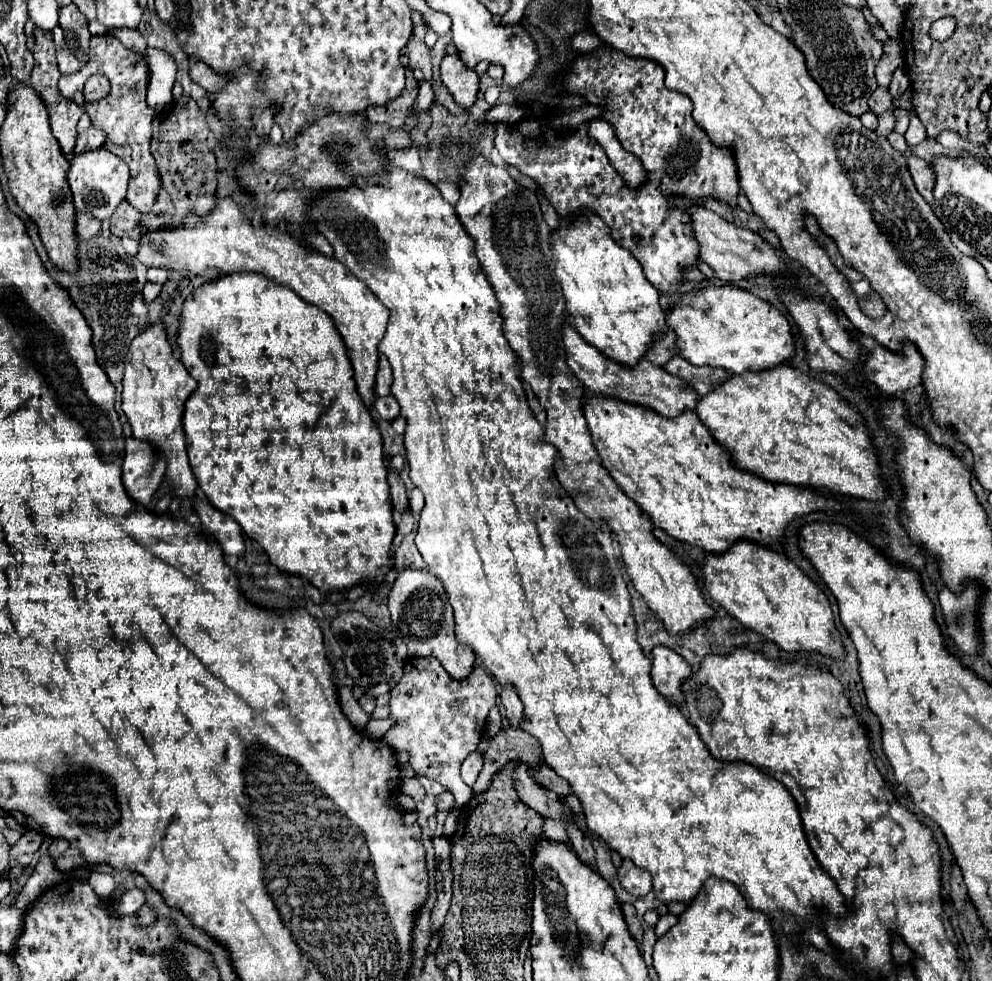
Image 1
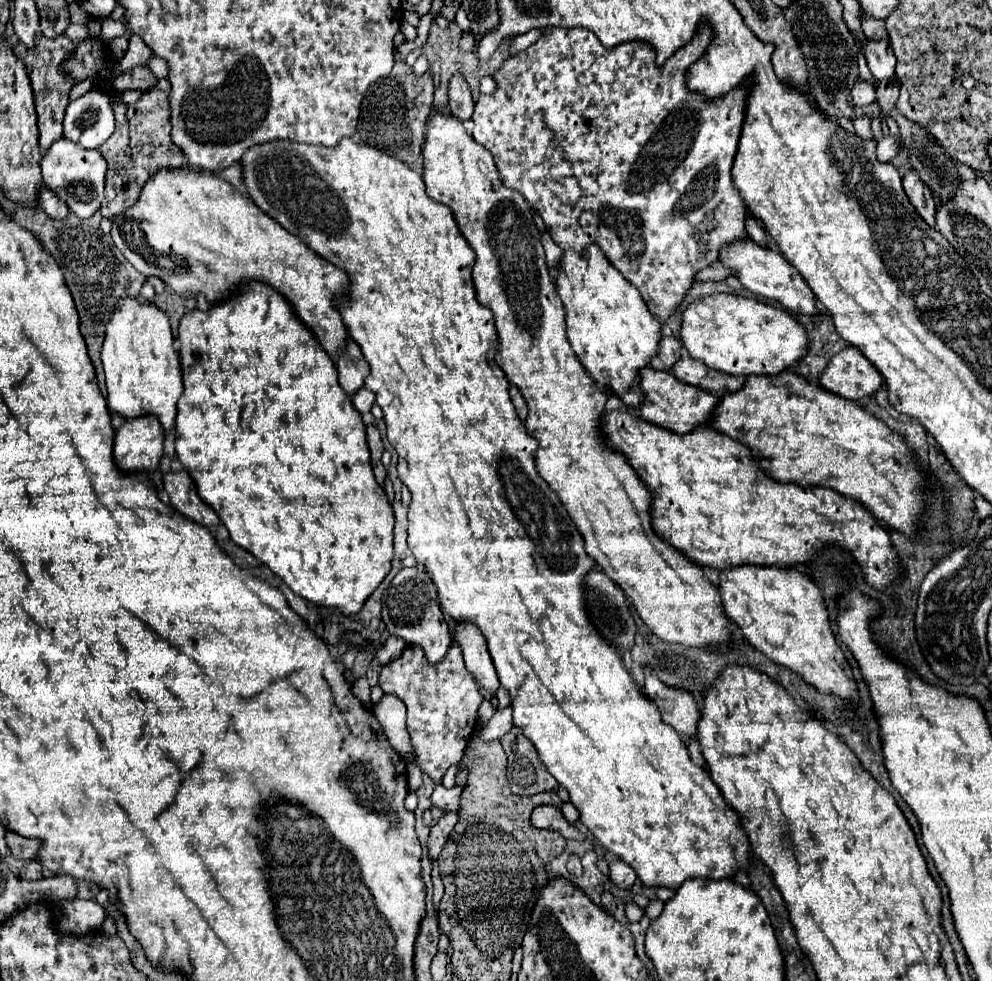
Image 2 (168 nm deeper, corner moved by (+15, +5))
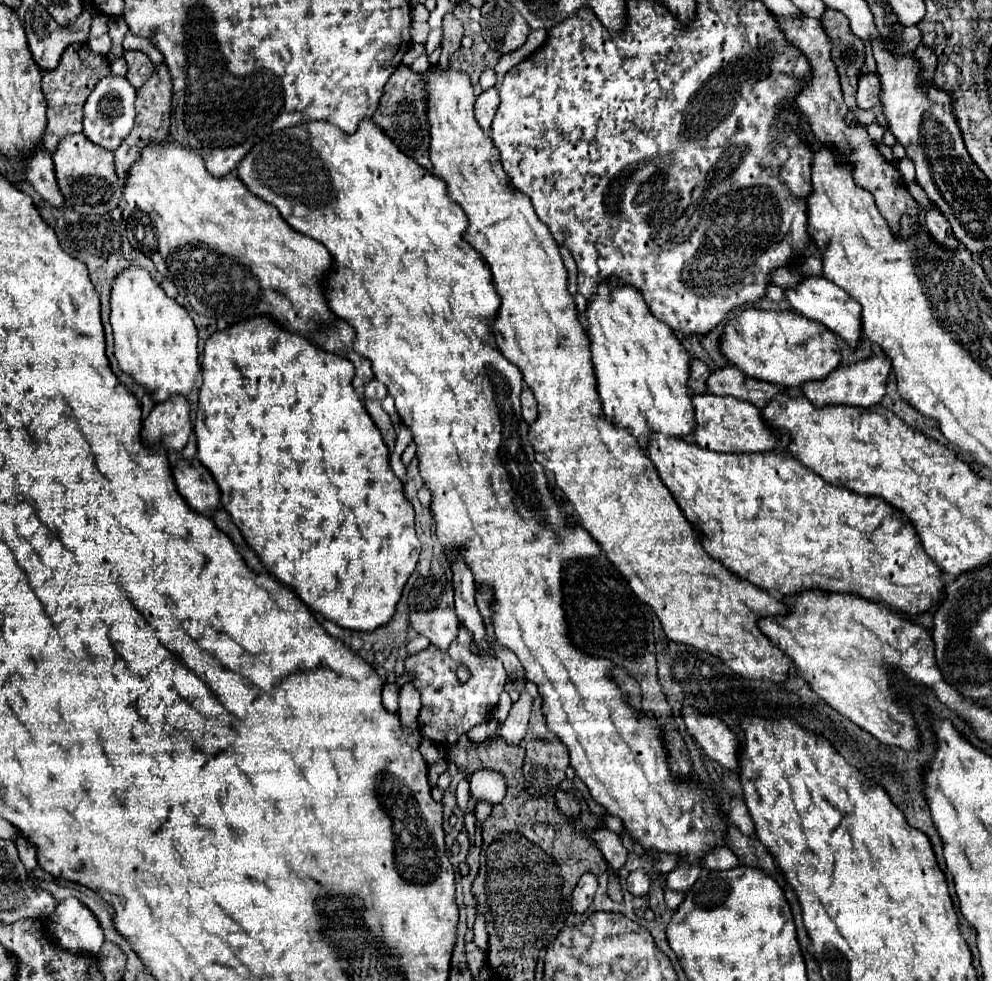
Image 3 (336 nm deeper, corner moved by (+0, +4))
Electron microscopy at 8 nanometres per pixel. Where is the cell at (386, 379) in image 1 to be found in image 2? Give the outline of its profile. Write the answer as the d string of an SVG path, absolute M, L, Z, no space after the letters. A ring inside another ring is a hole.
M347 337L343 353L337 357L337 369L339 369L339 383L347 395L357 393L363 387L365 377L369 375L369 365L359 345L351 337Z

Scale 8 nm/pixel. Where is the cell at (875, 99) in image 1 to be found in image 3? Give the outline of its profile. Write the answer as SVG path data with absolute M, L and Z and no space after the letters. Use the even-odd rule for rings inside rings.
M876 74L862 76L858 82L858 106L868 110L880 104L880 78Z

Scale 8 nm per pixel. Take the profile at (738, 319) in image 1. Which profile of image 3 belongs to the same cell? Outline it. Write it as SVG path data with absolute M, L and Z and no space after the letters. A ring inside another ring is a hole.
M742 308L740 314L724 326L720 336L720 354L750 378L766 380L784 388L802 386L808 380L826 378L840 364L840 344L832 330L820 322L808 320L792 310L774 312Z

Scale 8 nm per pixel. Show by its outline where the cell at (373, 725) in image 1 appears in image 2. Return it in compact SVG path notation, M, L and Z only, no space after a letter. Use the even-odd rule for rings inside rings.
M385 693L377 705L373 705L373 715L379 719L383 733L387 735L391 747L409 763L415 759L413 745L405 727L405 703L393 695Z

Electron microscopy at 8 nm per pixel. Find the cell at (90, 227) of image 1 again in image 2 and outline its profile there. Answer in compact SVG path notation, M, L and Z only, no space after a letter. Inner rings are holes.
M41 185L39 193L37 193L37 203L49 217L61 219L61 217L69 215L69 209L67 209L65 201L61 201L57 195L53 195L45 185Z

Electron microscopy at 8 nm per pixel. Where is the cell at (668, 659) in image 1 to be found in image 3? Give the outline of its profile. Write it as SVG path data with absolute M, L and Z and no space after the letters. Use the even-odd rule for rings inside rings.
M684 708L682 720L688 728L688 734L712 760L732 772L738 770L738 740L734 732L720 722L720 718L708 718L708 714L696 714L696 710Z

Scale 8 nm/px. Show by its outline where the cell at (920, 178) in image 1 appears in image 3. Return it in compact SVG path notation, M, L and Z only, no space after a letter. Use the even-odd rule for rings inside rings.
M932 202L928 204L928 208L924 212L924 226L932 234L932 238L936 242L944 244L946 248L960 246L960 242L956 242L956 236L952 234L952 228L948 226L948 220L944 220L940 210L936 210L936 206L932 206Z

